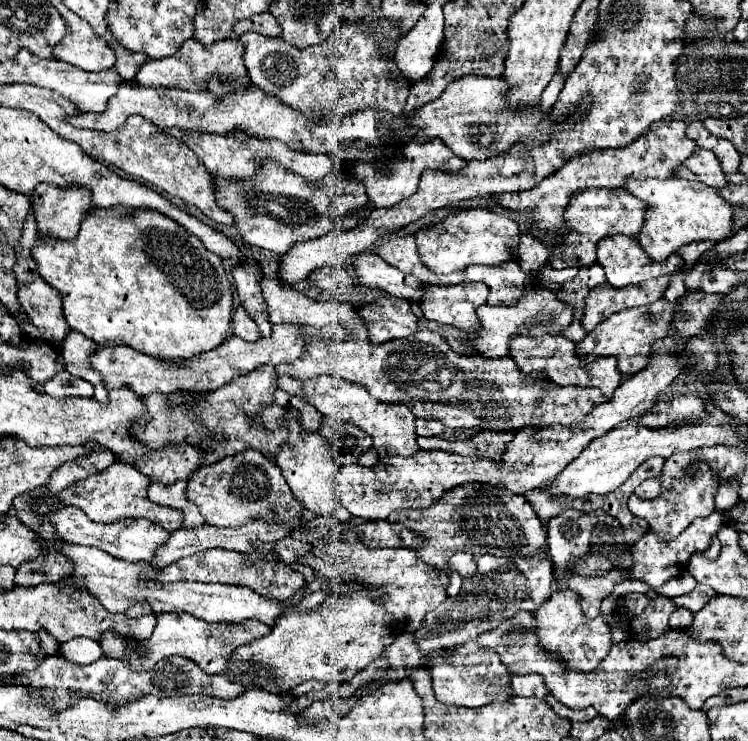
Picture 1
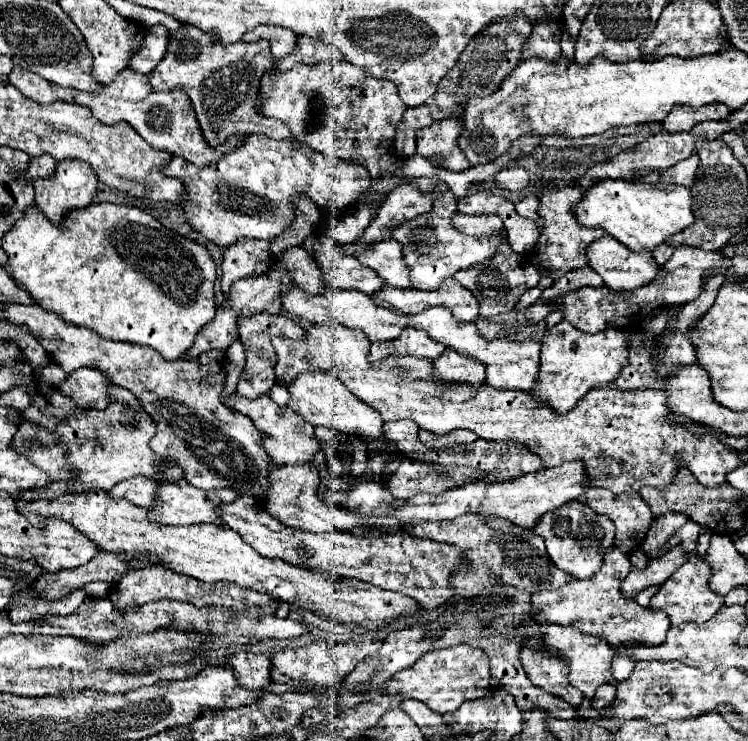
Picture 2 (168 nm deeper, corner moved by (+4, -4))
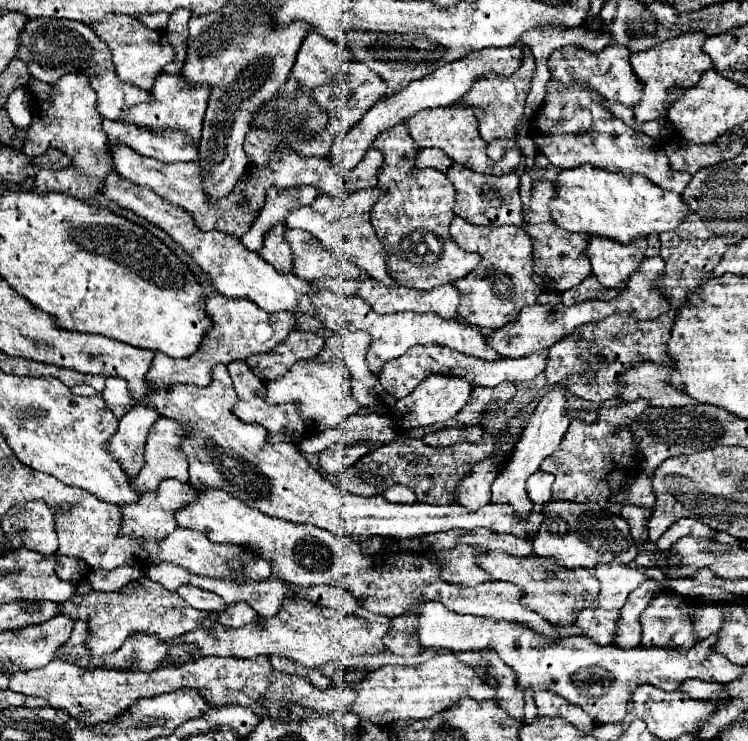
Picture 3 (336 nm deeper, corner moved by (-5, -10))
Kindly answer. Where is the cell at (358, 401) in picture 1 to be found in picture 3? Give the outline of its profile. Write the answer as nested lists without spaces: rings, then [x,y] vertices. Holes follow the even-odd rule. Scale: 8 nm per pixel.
[[[333,358],[329,362],[315,362],[315,360],[303,360],[291,366],[287,374],[281,378],[275,378],[271,382],[265,382],[265,400],[269,404],[299,404],[301,420],[307,428],[323,430],[333,428],[345,422],[351,414],[357,412],[357,400],[351,396],[351,376],[345,366],[345,362]]]

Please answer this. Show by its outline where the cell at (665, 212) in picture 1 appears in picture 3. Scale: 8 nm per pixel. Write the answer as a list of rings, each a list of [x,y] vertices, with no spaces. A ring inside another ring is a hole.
[[[591,164],[561,170],[555,180],[555,198],[549,204],[551,216],[563,230],[601,234],[617,242],[629,244],[637,236],[649,236],[651,232],[665,232],[677,228],[687,214],[681,194],[661,190],[645,176],[625,176],[607,172]]]

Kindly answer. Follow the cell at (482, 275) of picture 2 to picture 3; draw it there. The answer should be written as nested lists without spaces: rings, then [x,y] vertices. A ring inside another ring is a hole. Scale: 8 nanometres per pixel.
[[[453,218],[449,232],[463,250],[481,256],[479,266],[453,284],[461,294],[457,312],[463,322],[497,330],[511,322],[523,306],[537,302],[543,280],[533,272],[531,238],[519,226],[473,226],[463,218]]]

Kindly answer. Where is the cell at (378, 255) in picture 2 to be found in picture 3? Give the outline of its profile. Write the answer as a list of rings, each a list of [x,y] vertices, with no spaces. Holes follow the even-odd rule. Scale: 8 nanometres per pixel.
[[[377,186],[371,190],[357,190],[345,198],[335,198],[335,196],[325,196],[319,194],[313,204],[309,206],[301,206],[297,210],[291,210],[287,214],[287,228],[299,228],[309,232],[311,236],[315,236],[325,250],[337,254],[339,258],[353,262],[355,266],[363,268],[371,278],[379,280],[385,286],[397,286],[397,282],[393,282],[393,278],[389,278],[387,270],[385,270],[385,246],[381,246],[381,242],[375,236],[375,230],[371,226],[371,208],[375,206],[375,202],[379,200],[379,196],[385,194],[385,188]]]

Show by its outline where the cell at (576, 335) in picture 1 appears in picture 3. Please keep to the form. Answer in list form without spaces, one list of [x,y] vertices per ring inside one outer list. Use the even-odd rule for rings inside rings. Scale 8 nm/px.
[[[591,274],[583,282],[579,282],[577,286],[565,290],[561,294],[561,298],[563,298],[561,302],[565,306],[571,306],[571,304],[577,304],[577,302],[587,302],[587,300],[613,300],[617,296],[617,292],[619,292],[619,288],[605,290],[605,286],[601,286],[597,282],[597,278],[593,278],[593,274]]]

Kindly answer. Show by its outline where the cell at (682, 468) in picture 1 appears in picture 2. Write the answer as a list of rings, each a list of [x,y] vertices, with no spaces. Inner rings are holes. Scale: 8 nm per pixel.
[[[668,512],[664,516],[656,516],[646,532],[646,538],[642,542],[642,550],[646,552],[658,552],[668,546],[672,534],[682,528],[690,518],[680,512]]]

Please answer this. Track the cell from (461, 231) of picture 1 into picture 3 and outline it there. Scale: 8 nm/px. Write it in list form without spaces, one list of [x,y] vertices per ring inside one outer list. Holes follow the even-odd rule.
[[[405,124],[381,134],[373,146],[385,154],[383,168],[379,172],[379,186],[387,186],[387,194],[383,194],[373,206],[371,224],[387,250],[387,270],[391,278],[395,278],[401,286],[425,292],[435,286],[453,284],[469,274],[481,258],[479,254],[461,250],[449,238],[449,222],[455,218],[455,192],[447,176],[437,170],[413,168],[417,144],[409,138],[409,134],[405,134]]]

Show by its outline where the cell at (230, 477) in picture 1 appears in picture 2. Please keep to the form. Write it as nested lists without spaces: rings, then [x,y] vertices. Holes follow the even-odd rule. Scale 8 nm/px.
[[[178,480],[176,484],[162,482],[158,500],[156,500],[156,508],[150,510],[150,520],[162,522],[162,524],[176,524],[176,526],[188,526],[188,524],[198,524],[198,522],[210,522],[216,526],[224,526],[224,522],[218,514],[218,508],[222,504],[234,502],[236,498],[240,498],[240,492],[234,488],[218,488],[218,490],[204,492],[204,490],[194,488],[186,480]]]

